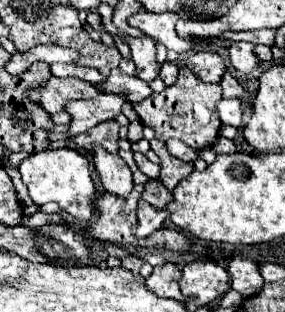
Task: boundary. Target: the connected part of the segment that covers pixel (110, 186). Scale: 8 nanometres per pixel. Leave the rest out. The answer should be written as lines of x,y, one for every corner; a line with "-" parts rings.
95,147
95,169
107,193
123,199
129,197
133,191
133,173
119,155
111,155
107,151
101,151
101,147

